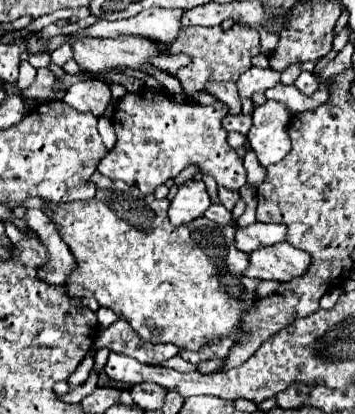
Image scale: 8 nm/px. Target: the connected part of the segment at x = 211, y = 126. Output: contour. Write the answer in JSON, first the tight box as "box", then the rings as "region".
{"box":[98,89,246,195],"region":[[[142,89],[138,93],[126,93],[116,103],[116,111],[112,115],[112,125],[118,137],[116,145],[100,161],[98,173],[110,177],[112,181],[124,181],[128,185],[136,185],[144,195],[152,195],[158,185],[164,185],[168,179],[174,179],[188,165],[198,165],[200,173],[210,175],[218,183],[218,187],[240,191],[240,187],[246,183],[246,169],[238,153],[226,141],[226,129],[222,127],[222,117],[226,113],[228,113],[228,107],[224,103],[214,103],[204,107],[190,101],[184,105],[174,105],[168,99],[168,95],[164,95],[162,91],[154,93],[154,91]]]}

